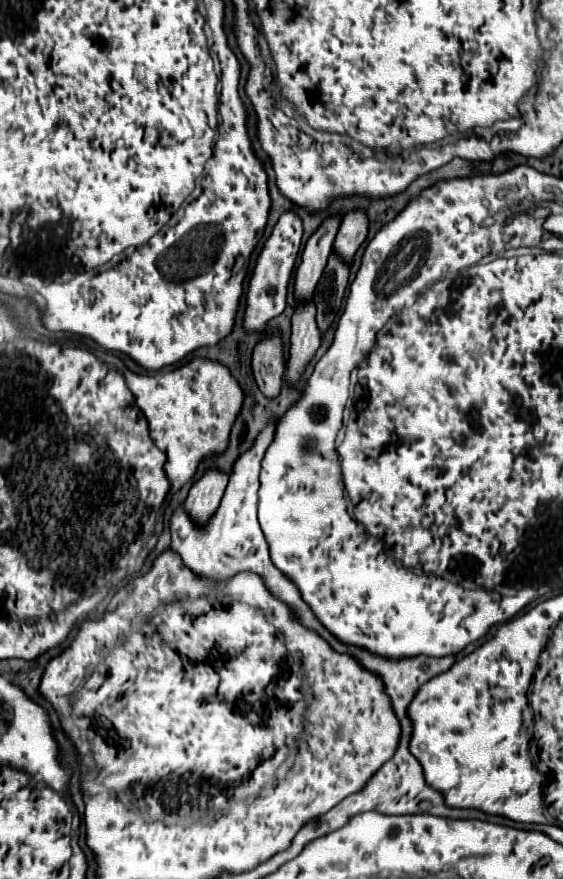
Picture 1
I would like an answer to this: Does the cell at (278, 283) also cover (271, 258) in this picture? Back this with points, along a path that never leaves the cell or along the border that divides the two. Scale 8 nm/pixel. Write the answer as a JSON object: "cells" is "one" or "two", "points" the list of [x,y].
{"cells":"one","points":[[276,282]]}

